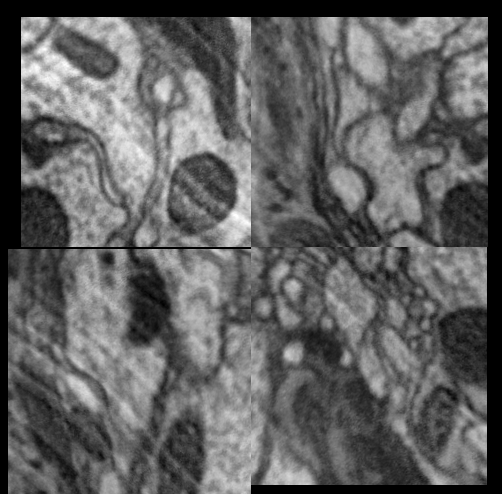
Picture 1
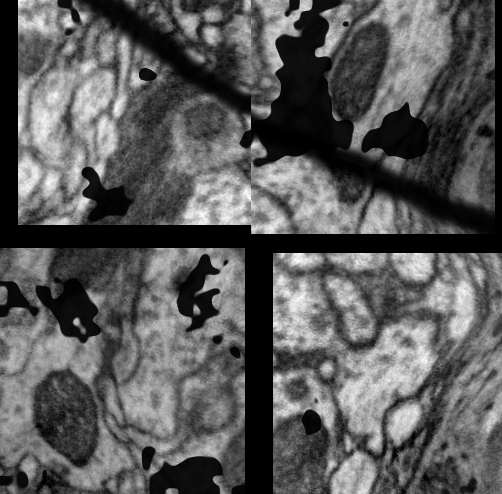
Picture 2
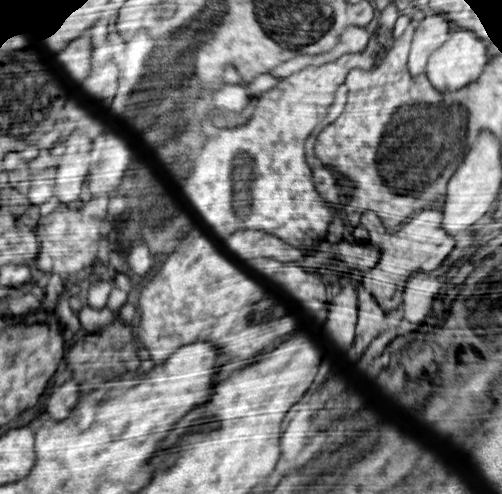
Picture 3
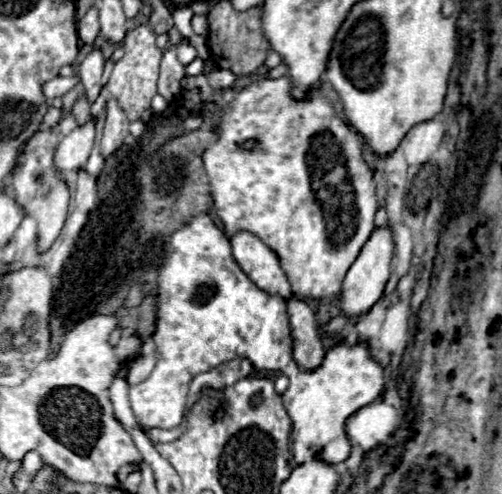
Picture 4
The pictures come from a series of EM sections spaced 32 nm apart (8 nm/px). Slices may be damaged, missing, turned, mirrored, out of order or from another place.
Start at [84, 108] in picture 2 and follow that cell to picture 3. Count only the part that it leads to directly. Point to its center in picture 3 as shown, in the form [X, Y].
[72, 168]

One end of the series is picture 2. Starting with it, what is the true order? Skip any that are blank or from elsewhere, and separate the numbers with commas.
2, 4, 1, 3

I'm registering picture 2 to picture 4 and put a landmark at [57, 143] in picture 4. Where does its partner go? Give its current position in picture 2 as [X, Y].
[76, 86]

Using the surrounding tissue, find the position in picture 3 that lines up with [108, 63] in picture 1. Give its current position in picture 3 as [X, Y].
[240, 161]

